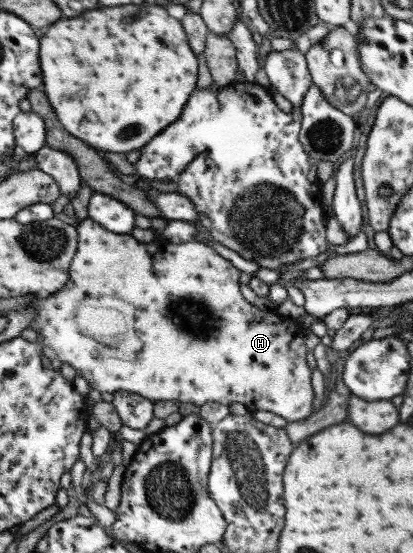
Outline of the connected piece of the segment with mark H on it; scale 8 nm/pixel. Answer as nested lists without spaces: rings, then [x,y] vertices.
[[[88,217],[78,223],[79,243],[77,252],[72,258],[71,279],[59,291],[51,294],[39,295],[27,308],[37,308],[37,317],[29,325],[35,330],[35,334],[41,336],[41,348],[57,356],[60,362],[66,362],[74,370],[79,372],[90,388],[97,392],[115,392],[124,390],[131,394],[138,394],[153,403],[162,400],[178,400],[201,406],[205,402],[218,402],[228,406],[231,402],[243,404],[251,410],[267,410],[290,422],[300,421],[309,416],[313,410],[313,390],[311,389],[311,369],[308,360],[307,349],[303,344],[305,328],[297,319],[282,316],[274,311],[274,308],[264,311],[253,304],[249,304],[239,293],[239,273],[225,258],[221,257],[213,249],[200,242],[187,242],[185,244],[167,244],[157,246],[152,243],[141,243],[131,237],[131,234],[116,234],[102,228],[100,224],[93,222]]]

